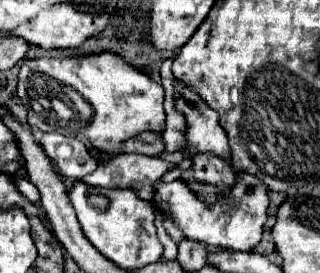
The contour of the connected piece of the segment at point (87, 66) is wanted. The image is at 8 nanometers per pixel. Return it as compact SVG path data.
M95 54L83 58L37 58L25 60L19 70L17 96L27 108L27 122L41 132L59 132L71 138L81 140L89 154L99 162L107 162L109 158L119 156L121 144L141 132L157 132L165 130L165 110L163 110L163 86L153 82L153 78L129 66L117 54Z

